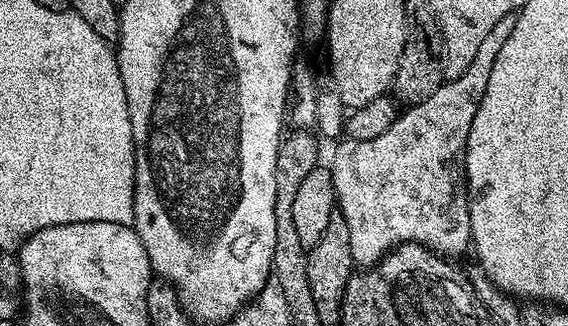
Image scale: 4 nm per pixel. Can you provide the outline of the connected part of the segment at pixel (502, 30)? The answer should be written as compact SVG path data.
M515 16L498 19L494 28L482 38L470 67L466 67L462 75L445 80L438 91L430 95L430 99L422 99L422 103L407 106L397 116L390 131L378 135L378 139L344 139L339 142L341 145L330 160L330 168L338 212L346 219L346 227L350 227L353 266L376 265L389 251L400 245L424 245L433 253L448 259L456 259L452 257L469 252L472 232L468 210L468 180L464 166L466 139L470 135L470 123L474 123L474 115L482 103L482 95L486 95L486 83L490 83L494 59L498 59L498 51L502 51L506 39L510 39L510 31L514 31L515 22Z

